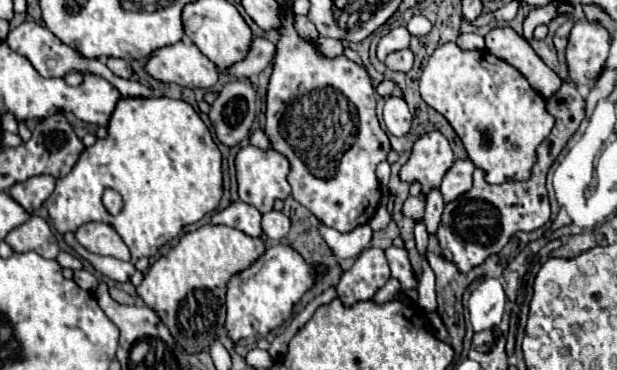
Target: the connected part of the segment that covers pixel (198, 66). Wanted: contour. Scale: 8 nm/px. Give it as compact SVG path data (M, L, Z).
M180 40L166 48L154 50L144 70L160 82L174 82L184 88L212 88L218 82L218 68L190 42Z

